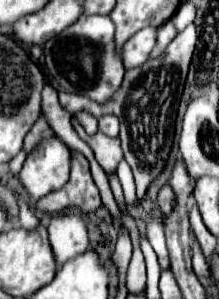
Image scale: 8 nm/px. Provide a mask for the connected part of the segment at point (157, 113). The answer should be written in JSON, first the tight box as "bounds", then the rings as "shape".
{"bounds":[59,25,197,199],"shape":[[[189,25],[185,31],[175,35],[175,39],[169,43],[169,47],[159,57],[159,61],[147,61],[137,69],[129,69],[123,77],[119,91],[115,91],[115,95],[103,105],[75,93],[67,93],[67,91],[59,93],[59,101],[69,113],[77,113],[77,111],[111,113],[121,121],[119,137],[121,137],[125,161],[129,163],[135,175],[139,199],[145,199],[149,185],[167,167],[167,157],[173,145],[173,135],[175,135],[177,107],[181,101],[187,69],[191,63],[191,55],[195,51],[195,43],[197,43],[197,31],[195,31],[195,25]]]}

